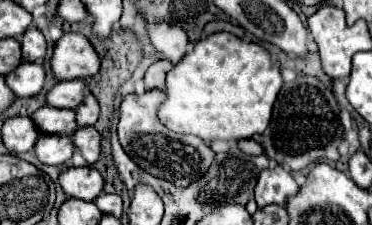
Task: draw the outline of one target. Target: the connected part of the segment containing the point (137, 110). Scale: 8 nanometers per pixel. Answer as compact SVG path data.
M149 91L143 95L127 95L121 103L121 119L117 125L119 141L125 153L147 173L173 183L175 187L187 187L191 181L197 181L211 167L215 153L203 139L185 137L171 133L157 117L159 105L165 101L163 91Z

